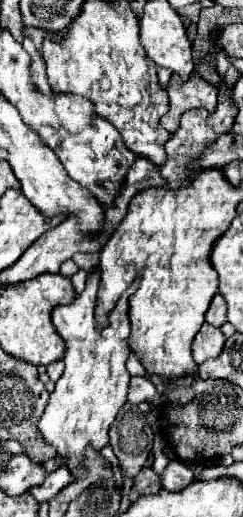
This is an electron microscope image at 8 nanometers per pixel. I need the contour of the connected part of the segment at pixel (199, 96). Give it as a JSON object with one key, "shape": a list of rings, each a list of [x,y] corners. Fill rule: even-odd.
{"shape":[[[191,73],[187,81],[171,75],[167,93],[169,93],[171,109],[161,119],[161,125],[169,133],[175,133],[179,129],[179,119],[189,109],[207,109],[209,113],[213,113],[217,107],[217,95],[219,95],[219,91],[197,73]]]}

